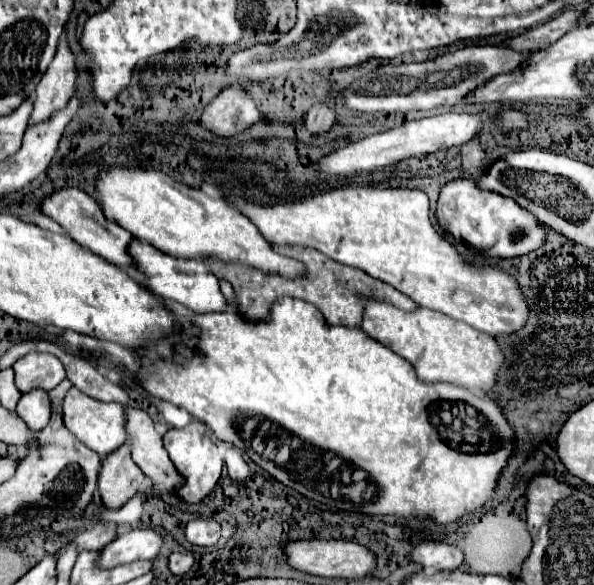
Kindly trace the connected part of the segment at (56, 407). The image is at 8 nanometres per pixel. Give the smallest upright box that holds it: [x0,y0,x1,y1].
[50,379,72,415]

